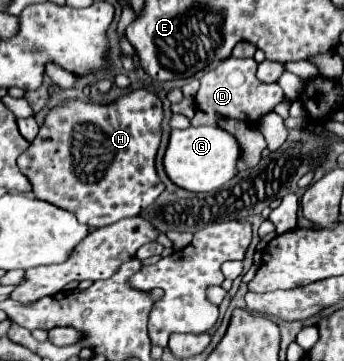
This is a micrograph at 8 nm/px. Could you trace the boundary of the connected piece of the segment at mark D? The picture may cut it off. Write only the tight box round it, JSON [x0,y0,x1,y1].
[192,58,284,126]

